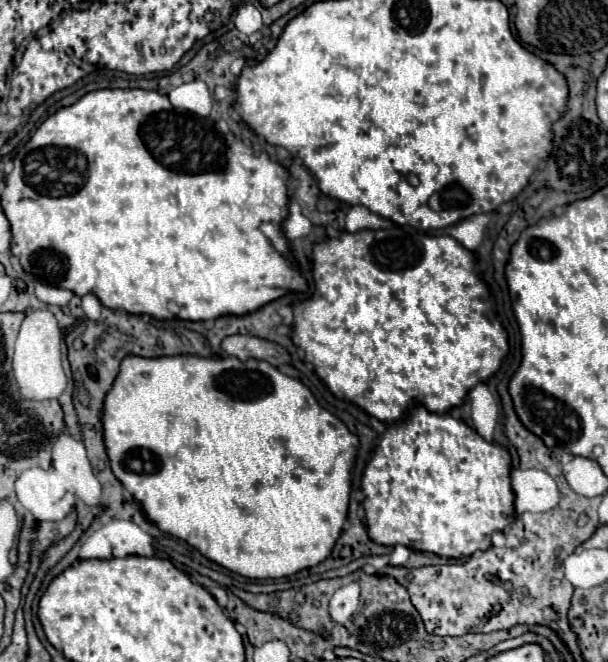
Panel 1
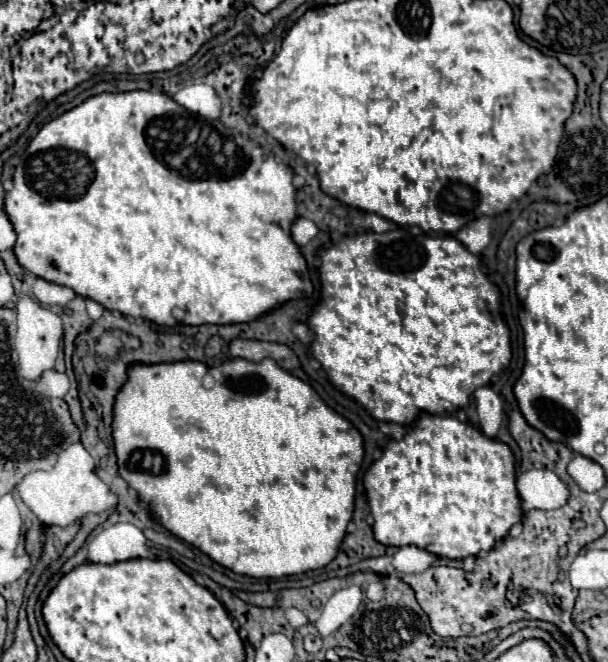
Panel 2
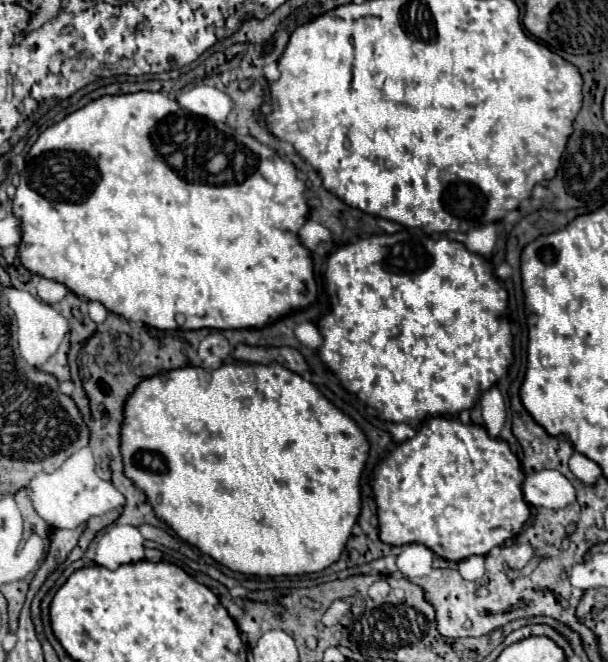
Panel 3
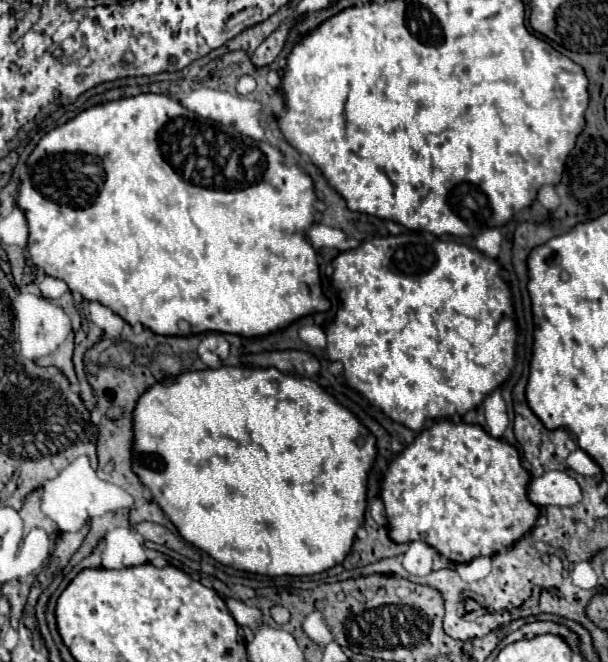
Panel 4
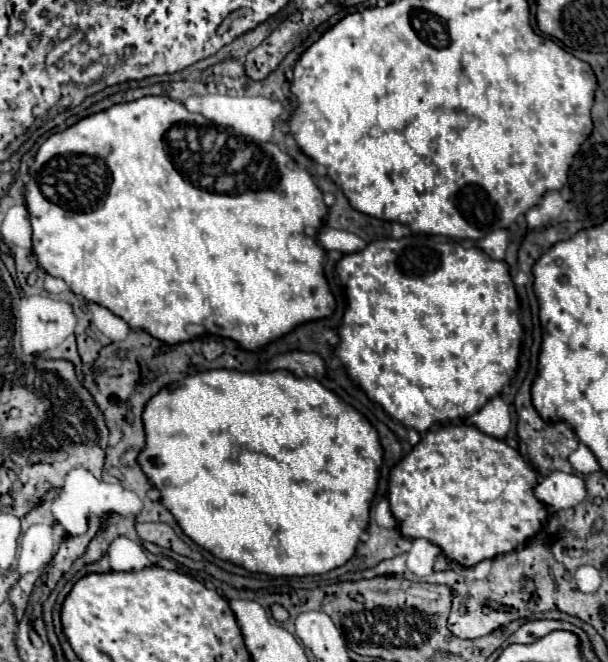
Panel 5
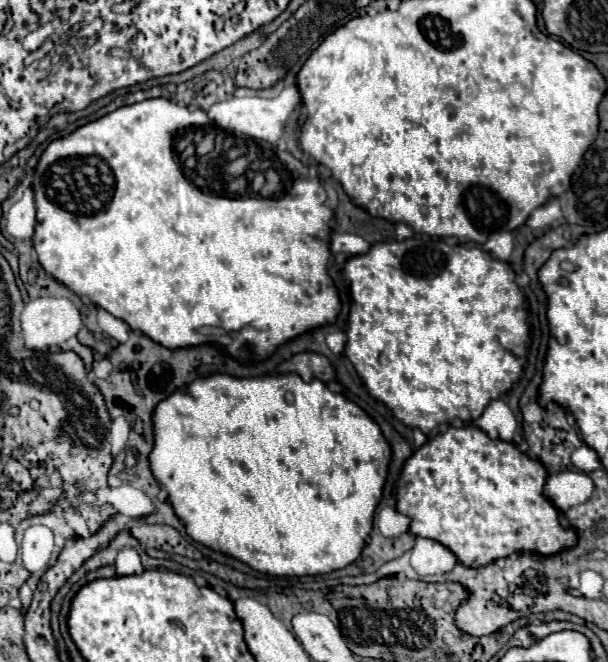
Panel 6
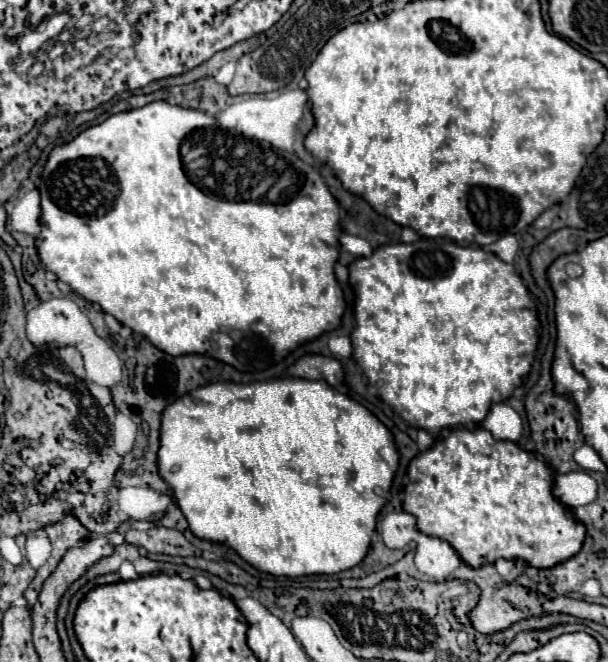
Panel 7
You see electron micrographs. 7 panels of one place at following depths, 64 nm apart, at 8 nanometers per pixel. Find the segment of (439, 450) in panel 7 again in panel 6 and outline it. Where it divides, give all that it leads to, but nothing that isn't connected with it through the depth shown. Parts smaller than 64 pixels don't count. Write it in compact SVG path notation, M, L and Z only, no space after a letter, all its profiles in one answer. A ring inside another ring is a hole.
M470 424L460 428L450 426L446 432L430 436L426 444L404 462L396 488L396 510L410 518L408 532L440 542L468 568L486 566L514 552L538 552L548 556L574 546L576 532L560 526L558 510L542 494L546 476L546 468L538 460L522 454L512 442L492 440L486 432Z

